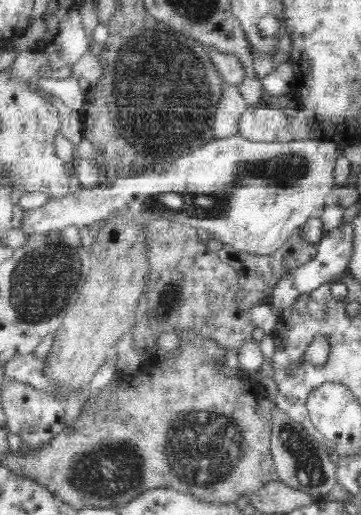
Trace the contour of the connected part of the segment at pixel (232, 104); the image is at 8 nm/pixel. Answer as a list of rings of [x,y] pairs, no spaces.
[[[225,84],[215,109],[214,137],[222,139],[239,133],[239,119],[248,107],[237,86]]]

